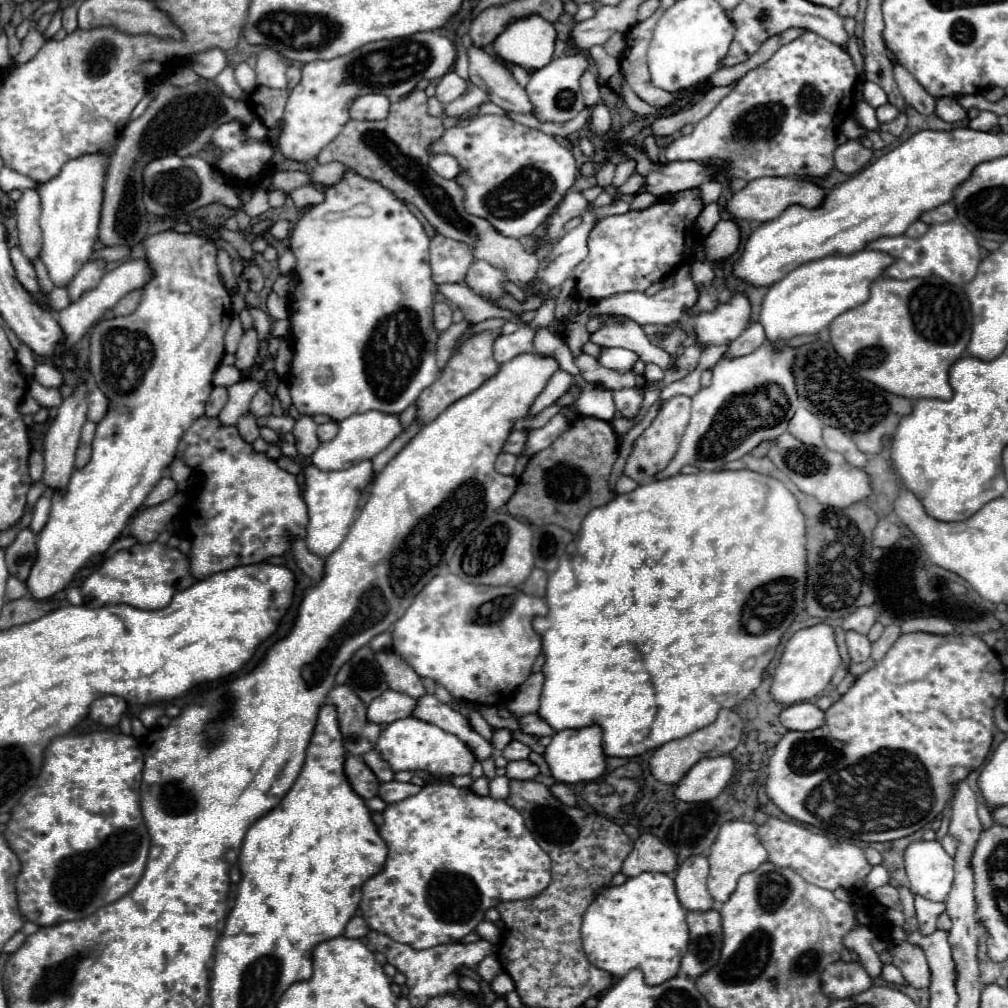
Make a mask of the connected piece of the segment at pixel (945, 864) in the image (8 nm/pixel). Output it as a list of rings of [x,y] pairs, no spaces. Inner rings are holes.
[[[917,840],[905,850],[905,870],[915,894],[943,902],[953,882],[953,858],[937,840]]]

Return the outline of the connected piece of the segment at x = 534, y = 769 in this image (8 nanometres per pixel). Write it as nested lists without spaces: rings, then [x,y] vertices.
[[[517,760],[507,764],[507,778],[517,778],[517,780],[533,780],[539,774],[539,766],[533,764],[531,760]]]

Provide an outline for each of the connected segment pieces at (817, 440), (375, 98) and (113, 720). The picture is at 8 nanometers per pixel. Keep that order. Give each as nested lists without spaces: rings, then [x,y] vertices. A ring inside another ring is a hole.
[[[799,408],[791,418],[789,432],[807,446],[817,446],[817,448],[823,446],[823,438],[821,438],[823,424],[819,424],[819,416],[807,412],[805,408]]]
[[[365,94],[359,96],[351,106],[351,118],[357,120],[383,120],[387,118],[391,102],[383,94]]]
[[[119,696],[97,698],[89,708],[89,718],[103,726],[117,726],[121,716],[127,712],[127,702]]]

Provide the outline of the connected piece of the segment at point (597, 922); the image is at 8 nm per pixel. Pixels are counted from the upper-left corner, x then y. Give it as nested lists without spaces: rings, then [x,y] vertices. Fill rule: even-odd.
[[[643,872],[635,878],[627,878],[621,886],[603,890],[587,908],[581,926],[583,950],[591,964],[617,978],[639,968],[645,982],[657,986],[679,972],[681,958],[689,944],[685,918],[687,910],[677,900],[673,878],[669,878],[669,874]]]

